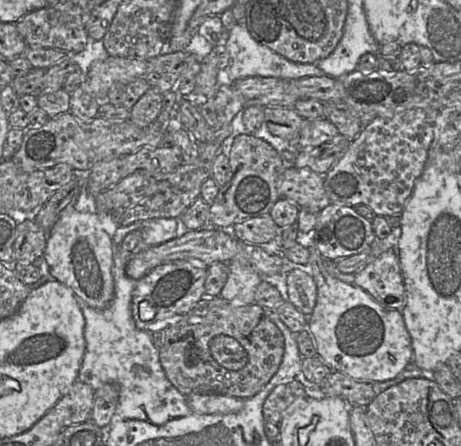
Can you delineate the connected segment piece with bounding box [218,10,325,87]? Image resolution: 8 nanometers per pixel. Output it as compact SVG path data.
M226 10L221 15L221 19L224 29L231 30L226 42L226 51L229 55L230 62L223 72L219 71L218 87L223 83L234 83L237 80L255 76L275 77L291 81L325 75L325 73L316 64L291 62L268 47L256 42L246 28L245 19L235 24L236 21L233 18L231 10Z

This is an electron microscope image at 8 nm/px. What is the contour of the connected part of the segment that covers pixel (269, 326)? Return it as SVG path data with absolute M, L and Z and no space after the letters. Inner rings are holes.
M220 295L203 297L179 321L168 327L159 349L166 377L183 395L214 393L241 399L251 398L264 388L278 371L283 354L284 336L263 307L255 302L235 305Z

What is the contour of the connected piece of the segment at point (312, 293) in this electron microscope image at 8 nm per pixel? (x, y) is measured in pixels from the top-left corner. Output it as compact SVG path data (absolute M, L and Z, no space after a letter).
M295 268L287 274L287 301L306 316L313 312L317 298L314 277L306 268Z

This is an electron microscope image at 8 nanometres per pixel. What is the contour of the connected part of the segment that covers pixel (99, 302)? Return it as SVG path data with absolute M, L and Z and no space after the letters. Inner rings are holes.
M69 206L63 210L52 228L44 252L45 260L50 267L51 277L69 287L76 298L83 300L88 306L102 310L105 309L114 297L113 278L113 240L110 233L104 229L102 217L111 215L108 212L81 212Z

